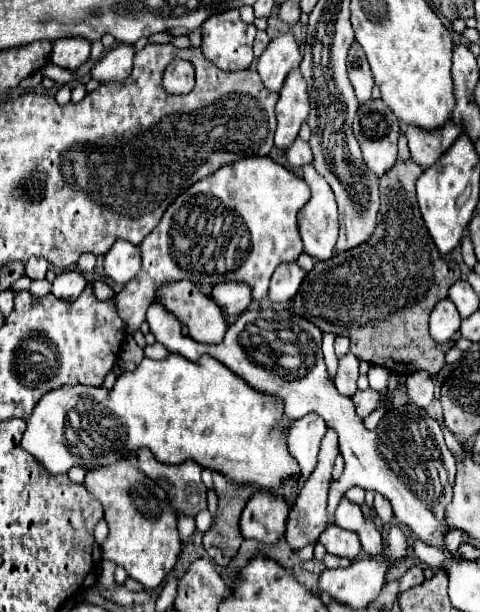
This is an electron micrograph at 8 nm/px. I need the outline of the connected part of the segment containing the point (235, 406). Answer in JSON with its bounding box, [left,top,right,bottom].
[21,354,301,496]

